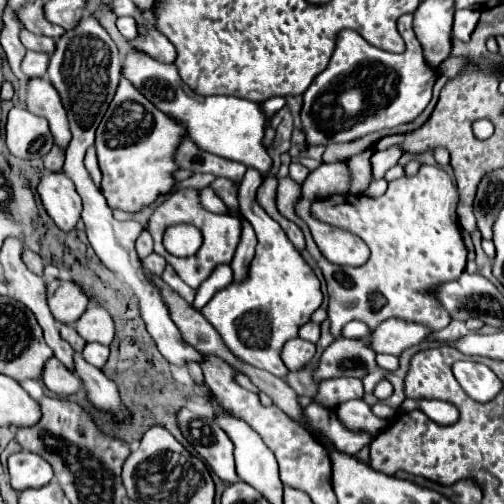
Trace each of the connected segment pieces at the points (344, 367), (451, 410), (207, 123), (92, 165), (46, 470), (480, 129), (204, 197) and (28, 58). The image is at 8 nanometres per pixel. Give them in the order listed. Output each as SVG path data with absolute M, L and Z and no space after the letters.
M337 338L321 356L321 362L317 366L315 378L335 378L335 376L355 376L363 378L373 368L377 368L375 362L375 350L369 344L369 338Z
M407 398L401 406L405 412L411 410L423 410L427 412L429 418L433 418L439 424L453 424L453 420L457 420L457 408L449 402L439 402L439 400L411 400Z
M131 50L123 58L121 74L149 100L153 102L161 112L171 116L175 122L183 124L189 132L189 138L199 146L205 148L211 154L219 154L223 158L235 160L245 164L247 168L255 168L261 174L269 172L271 158L263 146L267 116L261 110L259 104L235 98L235 96L197 96L189 94L189 88L181 82L175 64L163 64L149 54Z
M93 146L87 150L85 159L84 159L84 164L95 185L100 187L102 174L99 169L96 150Z
M17 452L9 456L9 474L11 486L19 492L25 488L41 488L53 480L51 464L31 452Z
M486 119L477 120L472 125L473 133L476 138L485 140L494 132L493 124Z
M203 188L201 190L201 204L209 210L209 212L217 212L217 214L225 214L227 206L225 202L217 196L217 192L213 188Z
M27 51L21 69L31 78L42 77L47 72L49 59L49 56L45 53Z

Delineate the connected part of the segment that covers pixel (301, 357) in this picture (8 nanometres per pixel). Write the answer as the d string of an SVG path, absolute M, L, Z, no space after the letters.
M293 338L283 347L281 358L290 371L298 371L306 366L315 355L315 344L303 340L303 338Z

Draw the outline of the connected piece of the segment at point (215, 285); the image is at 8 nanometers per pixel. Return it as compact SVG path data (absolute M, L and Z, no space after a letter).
M223 264L223 266L217 266L215 270L213 270L213 274L201 284L201 288L197 290L197 296L195 296L195 300L193 300L193 308L195 310L201 310L211 298L213 298L213 294L217 292L217 290L221 290L221 288L225 288L225 286L229 286L233 282L233 270L231 270L231 266L229 264Z

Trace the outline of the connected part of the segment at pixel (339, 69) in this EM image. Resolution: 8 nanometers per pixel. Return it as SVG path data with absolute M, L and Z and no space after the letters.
M405 14L397 21L397 29L407 44L403 54L387 54L379 48L371 52L371 44L355 30L339 34L327 68L303 92L301 122L309 144L349 142L375 130L407 124L423 112L431 100L437 72L423 60L423 48L412 25L413 14Z

